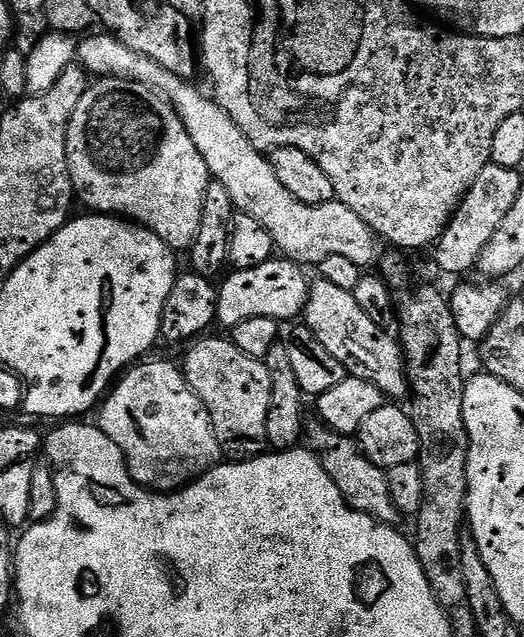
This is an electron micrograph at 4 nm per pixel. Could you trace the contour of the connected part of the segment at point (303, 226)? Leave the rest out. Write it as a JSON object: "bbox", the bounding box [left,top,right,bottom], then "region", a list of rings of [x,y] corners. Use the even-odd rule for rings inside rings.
{"bbox":[78,33,378,268],"region":[[[96,33],[81,37],[78,42],[78,58],[89,75],[129,78],[132,82],[141,82],[163,94],[178,112],[182,124],[186,124],[186,132],[190,132],[190,140],[194,140],[198,152],[202,152],[202,160],[206,160],[209,175],[223,184],[226,192],[230,192],[232,203],[239,213],[254,216],[258,224],[268,229],[276,242],[277,251],[283,257],[301,264],[319,264],[326,260],[326,256],[341,254],[350,256],[350,260],[354,260],[354,264],[361,268],[371,267],[368,265],[377,261],[378,235],[365,224],[362,216],[358,216],[358,212],[346,208],[346,204],[338,201],[307,206],[302,204],[302,200],[294,200],[294,196],[282,188],[282,180],[278,180],[271,161],[257,150],[242,128],[234,124],[234,120],[215,97],[208,95],[207,98],[195,86],[195,81],[179,78],[150,56],[139,54],[134,48],[122,44],[115,33]]]}

